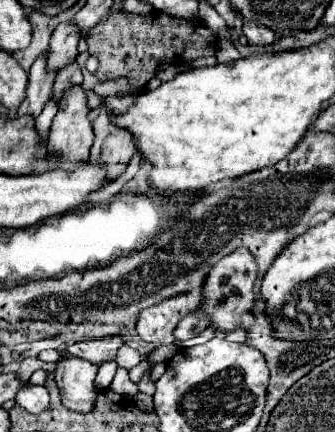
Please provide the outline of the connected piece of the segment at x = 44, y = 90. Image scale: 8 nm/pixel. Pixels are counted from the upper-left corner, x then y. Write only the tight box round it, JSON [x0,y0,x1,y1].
[19,52,57,118]

